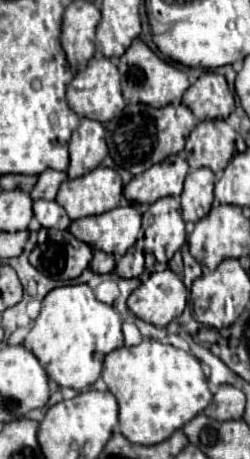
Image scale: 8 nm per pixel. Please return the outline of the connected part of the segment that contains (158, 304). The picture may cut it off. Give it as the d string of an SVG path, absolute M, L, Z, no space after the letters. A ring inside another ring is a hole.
M171 269L151 273L151 277L127 299L127 307L139 319L155 327L167 327L183 313L185 305L187 289L181 277Z

